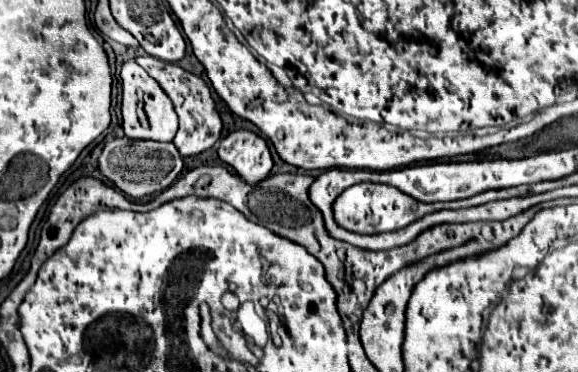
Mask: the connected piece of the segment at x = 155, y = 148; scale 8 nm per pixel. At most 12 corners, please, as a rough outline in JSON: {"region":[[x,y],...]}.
{"region":[[173,142],[105,144],[99,170],[125,194],[143,198],[183,170]]}

